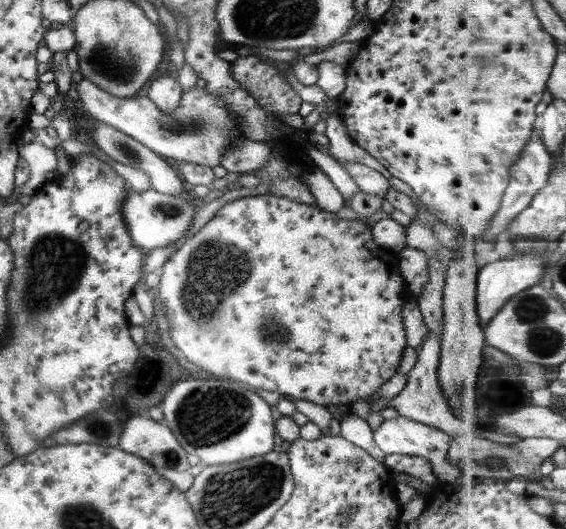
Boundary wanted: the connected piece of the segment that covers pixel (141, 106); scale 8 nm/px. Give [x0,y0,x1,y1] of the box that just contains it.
[76,78,246,168]

